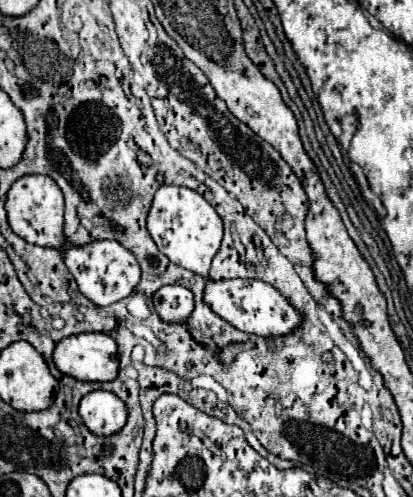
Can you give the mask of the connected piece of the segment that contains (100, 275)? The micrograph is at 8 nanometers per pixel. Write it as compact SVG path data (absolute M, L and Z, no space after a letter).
M100 240L82 248L70 248L64 252L64 262L78 282L78 290L96 306L110 306L132 294L140 282L140 266L130 250L116 240Z

